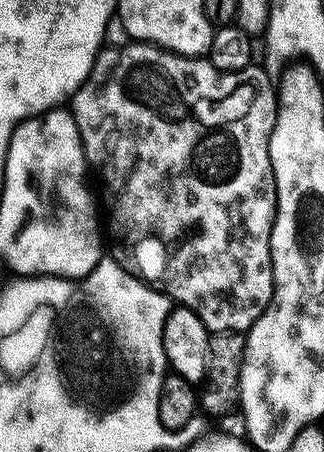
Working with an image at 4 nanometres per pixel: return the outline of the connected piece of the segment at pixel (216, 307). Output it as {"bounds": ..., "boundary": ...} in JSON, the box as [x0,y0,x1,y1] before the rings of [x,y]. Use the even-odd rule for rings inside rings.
{"bounds":[72,42,278,332],"boundary":[[[131,42],[119,48],[106,46],[99,51],[88,78],[74,92],[72,111],[89,167],[93,171],[95,168],[102,176],[126,176],[122,217],[110,224],[115,246],[130,251],[120,256],[123,266],[157,292],[169,296],[175,305],[191,308],[209,332],[249,332],[256,318],[260,318],[263,310],[270,305],[274,293],[270,235],[274,229],[274,215],[278,213],[278,195],[270,157],[270,139],[278,117],[278,93],[269,71],[261,66],[251,66],[235,72],[221,72],[210,64],[209,59],[181,56],[178,52],[145,42]]]}

